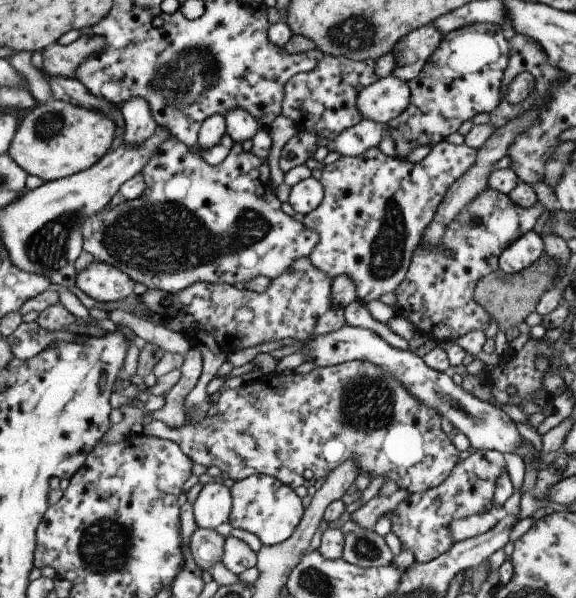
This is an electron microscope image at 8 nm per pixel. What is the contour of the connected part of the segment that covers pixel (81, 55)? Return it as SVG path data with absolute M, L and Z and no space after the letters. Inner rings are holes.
M81 36L64 46L54 42L42 51L40 71L47 76L75 78L74 71L79 64L87 56L100 54L105 44L101 36Z

